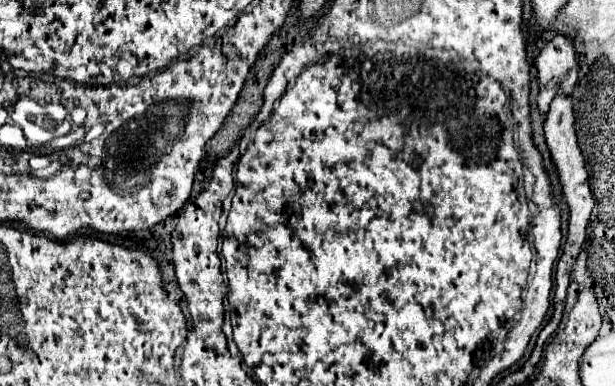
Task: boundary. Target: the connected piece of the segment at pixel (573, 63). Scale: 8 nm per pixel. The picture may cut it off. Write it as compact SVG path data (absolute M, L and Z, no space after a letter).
M555 35L549 41L539 57L537 57L537 71L539 71L539 111L545 117L551 99L557 93L571 93L577 81L577 59L575 59L575 39L571 35Z

